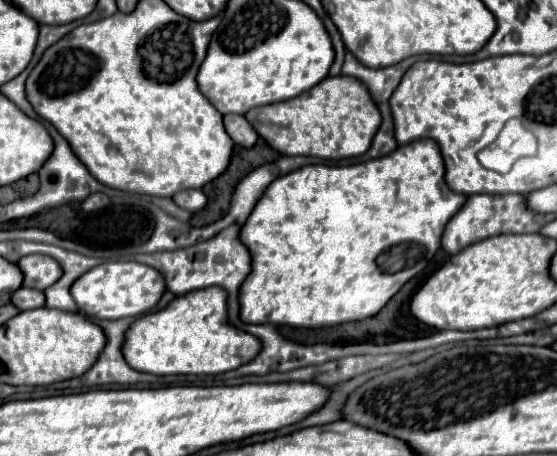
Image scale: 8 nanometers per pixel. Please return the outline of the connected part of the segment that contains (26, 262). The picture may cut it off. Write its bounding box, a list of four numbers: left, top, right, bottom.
[18,254,62,290]

